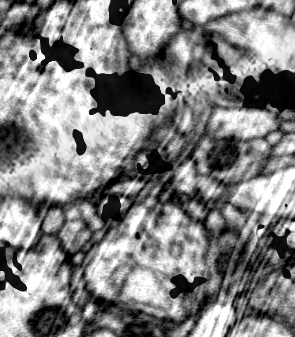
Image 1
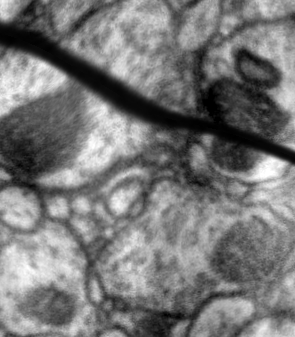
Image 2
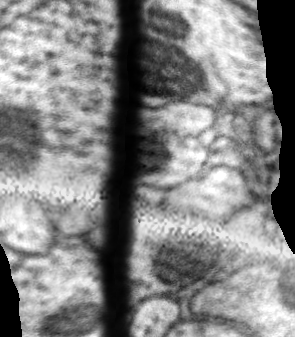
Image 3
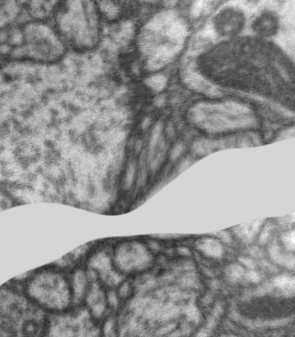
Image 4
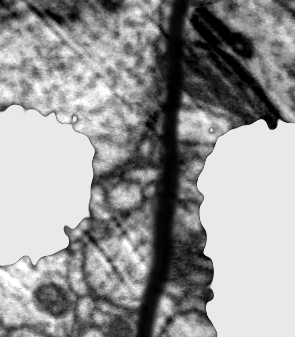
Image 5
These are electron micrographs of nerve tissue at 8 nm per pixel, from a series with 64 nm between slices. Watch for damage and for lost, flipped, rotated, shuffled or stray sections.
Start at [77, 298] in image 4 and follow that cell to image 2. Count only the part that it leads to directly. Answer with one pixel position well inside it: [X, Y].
[56, 206]

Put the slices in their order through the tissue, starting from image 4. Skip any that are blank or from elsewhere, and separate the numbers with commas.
4, 5, 1, 3, 2

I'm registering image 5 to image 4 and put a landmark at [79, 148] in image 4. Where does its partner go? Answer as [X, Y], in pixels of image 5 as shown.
[84, 120]

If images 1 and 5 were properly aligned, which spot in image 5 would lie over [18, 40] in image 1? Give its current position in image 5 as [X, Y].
[45, 10]

